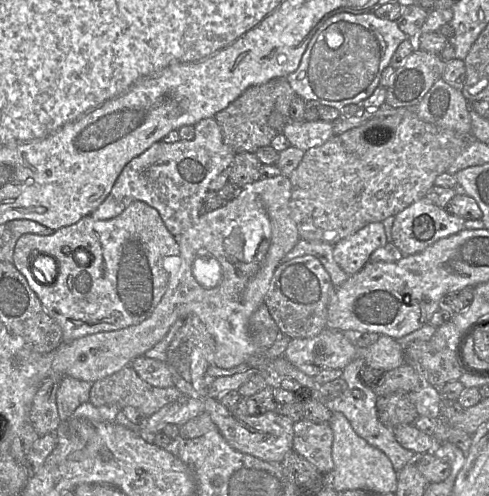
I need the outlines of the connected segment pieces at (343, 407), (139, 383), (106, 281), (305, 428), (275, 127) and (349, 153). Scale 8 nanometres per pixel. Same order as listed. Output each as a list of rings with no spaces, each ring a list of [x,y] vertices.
[[[360,358],[352,360],[344,369],[342,378],[347,383],[347,389],[338,398],[327,401],[325,405],[332,412],[341,412],[350,422],[355,433],[363,438],[370,445],[378,448],[390,459],[394,470],[398,473],[404,466],[410,462],[415,462],[418,455],[400,445],[394,435],[394,428],[383,424],[378,417],[376,403],[378,396],[374,393],[373,388],[363,384],[359,372],[364,365]]]
[[[131,365],[92,383],[89,402],[94,406],[132,406],[146,417],[176,401],[182,393],[176,387],[158,388],[141,379]]]
[[[134,201],[121,214],[109,220],[95,220],[91,216],[86,216],[77,223],[60,228],[48,236],[32,233],[23,234],[16,242],[12,263],[25,277],[28,285],[35,292],[47,313],[60,326],[62,330],[62,342],[67,343],[90,334],[115,331],[137,325],[147,319],[167,290],[169,269],[165,269],[165,262],[168,267],[173,268],[178,264],[178,261],[173,263],[169,260],[177,258],[179,253],[180,247],[178,241],[165,226],[159,212],[145,202]]]
[[[302,419],[293,425],[293,451],[314,465],[321,474],[333,469],[333,431],[329,422],[314,423]]]
[[[284,77],[251,86],[214,115],[224,143],[235,153],[255,153],[259,148],[269,146],[273,138],[282,134],[284,127],[291,121],[289,109],[295,96],[296,93]]]
[[[407,109],[392,116],[371,119],[361,126],[333,135],[320,146],[310,148],[288,176],[291,182],[291,216],[300,239],[335,245],[370,223],[395,217],[426,196],[435,179],[446,172],[471,140],[471,136],[462,136],[425,122],[417,116],[415,109]]]

